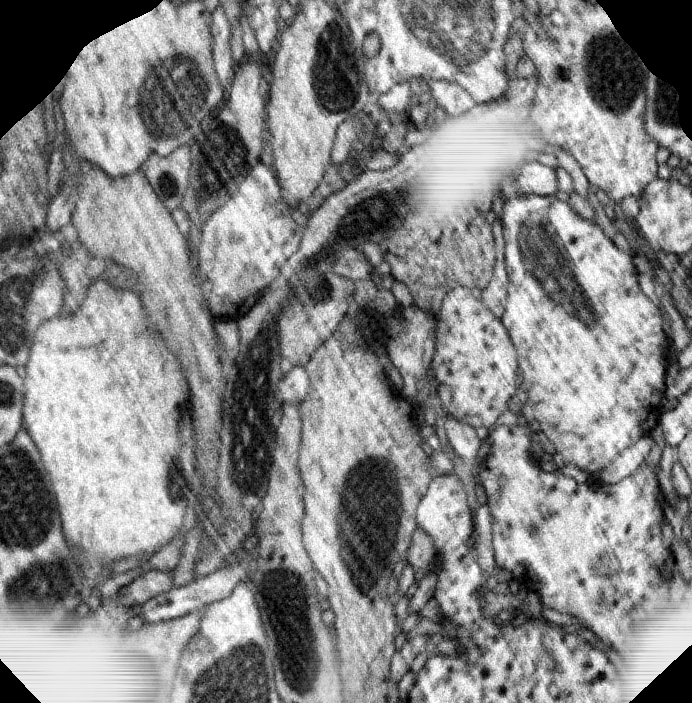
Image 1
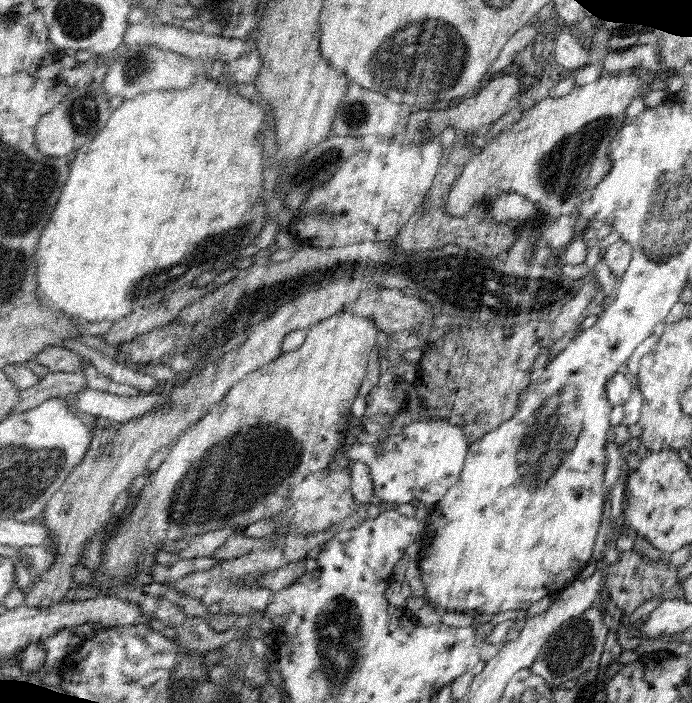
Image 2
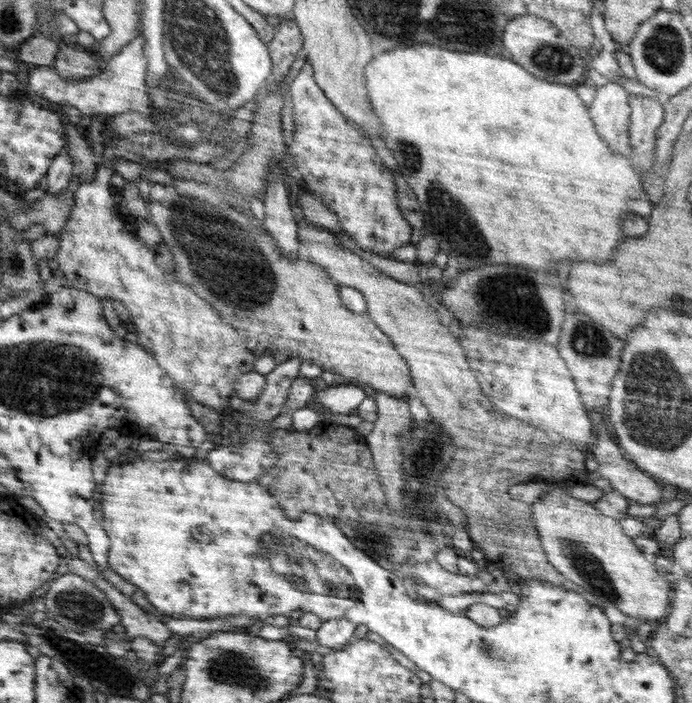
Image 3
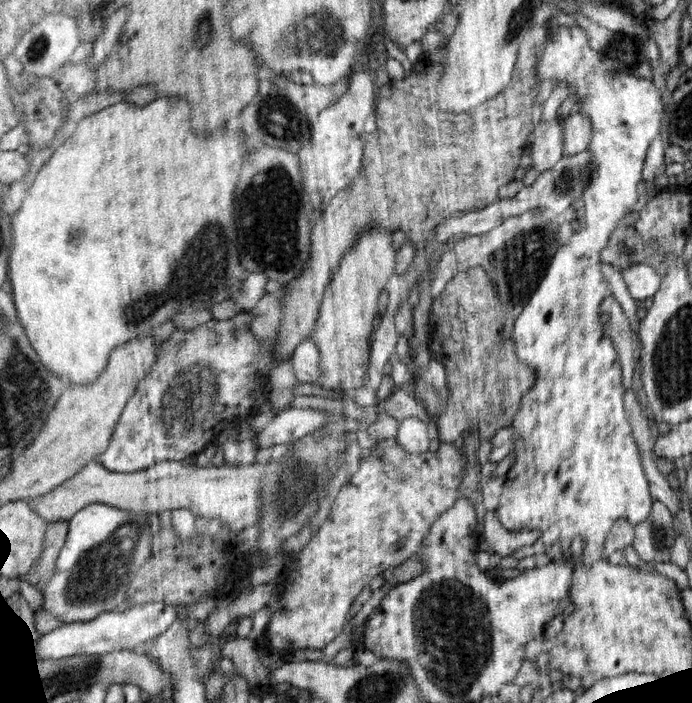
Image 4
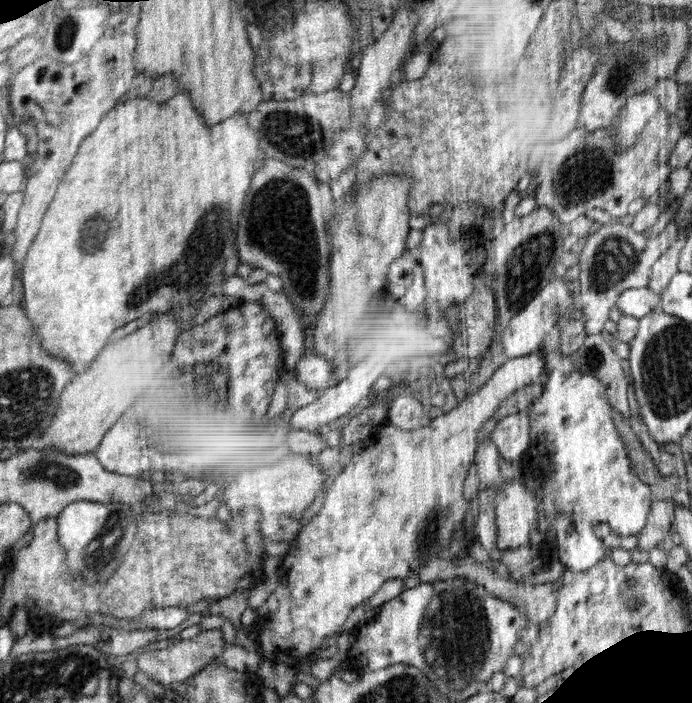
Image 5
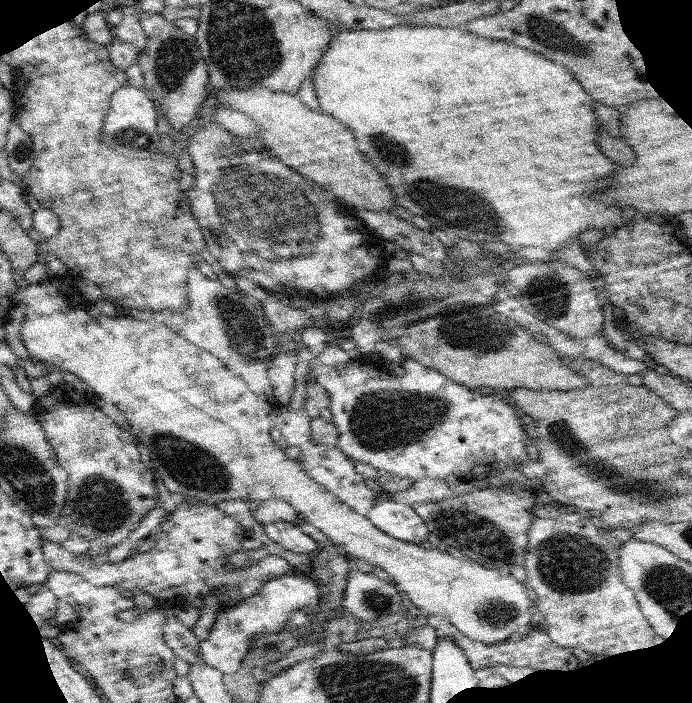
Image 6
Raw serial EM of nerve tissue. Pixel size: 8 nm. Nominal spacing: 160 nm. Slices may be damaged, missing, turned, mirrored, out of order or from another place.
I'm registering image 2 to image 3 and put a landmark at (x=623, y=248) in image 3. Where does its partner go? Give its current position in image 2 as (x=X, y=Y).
(x=275, y=70)

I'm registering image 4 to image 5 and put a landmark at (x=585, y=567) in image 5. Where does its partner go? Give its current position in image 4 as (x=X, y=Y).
(x=590, y=568)

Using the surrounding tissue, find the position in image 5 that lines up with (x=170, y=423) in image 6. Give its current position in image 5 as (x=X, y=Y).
(x=388, y=543)

